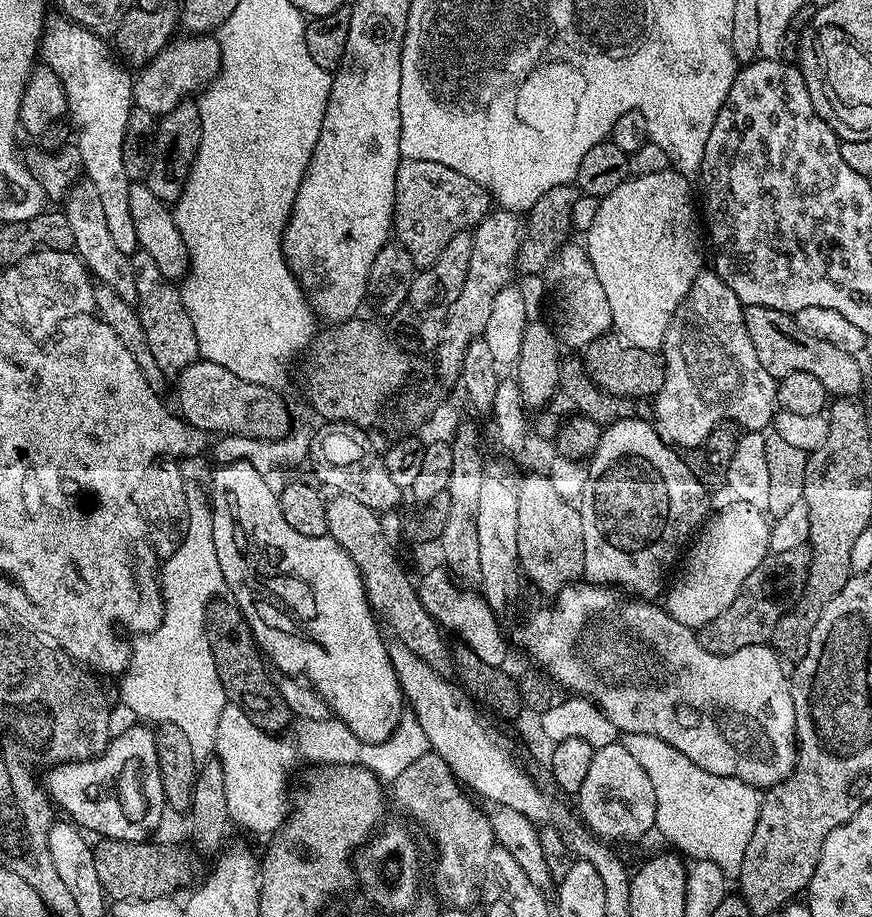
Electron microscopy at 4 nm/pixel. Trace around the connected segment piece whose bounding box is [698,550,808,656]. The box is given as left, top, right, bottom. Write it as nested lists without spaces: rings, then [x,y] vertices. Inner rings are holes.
[[[807,551],[774,552],[765,556],[763,562],[754,570],[754,574],[750,574],[750,578],[746,578],[742,582],[742,590],[738,590],[734,602],[730,602],[730,606],[726,606],[726,610],[722,610],[722,614],[718,614],[718,618],[706,622],[704,627],[699,629],[698,643],[710,654],[719,656],[730,654],[734,650],[742,650],[746,646],[768,644],[774,634],[774,626],[778,626],[778,622],[788,613],[788,609],[796,603],[796,597],[804,589],[807,577]]]

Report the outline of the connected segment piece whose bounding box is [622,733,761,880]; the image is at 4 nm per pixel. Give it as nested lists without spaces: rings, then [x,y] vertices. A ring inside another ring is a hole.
[[[625,733],[622,743],[650,779],[655,796],[655,831],[660,832],[681,855],[692,860],[714,862],[725,879],[737,879],[757,822],[761,801],[759,791],[732,776],[710,775],[669,743],[653,735]]]

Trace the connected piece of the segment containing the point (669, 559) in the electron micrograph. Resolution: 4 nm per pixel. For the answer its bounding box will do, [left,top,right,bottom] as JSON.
[578,418,709,602]

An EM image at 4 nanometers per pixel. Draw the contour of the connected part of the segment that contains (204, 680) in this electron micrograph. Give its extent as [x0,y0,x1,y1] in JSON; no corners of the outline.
[120,478,226,762]

